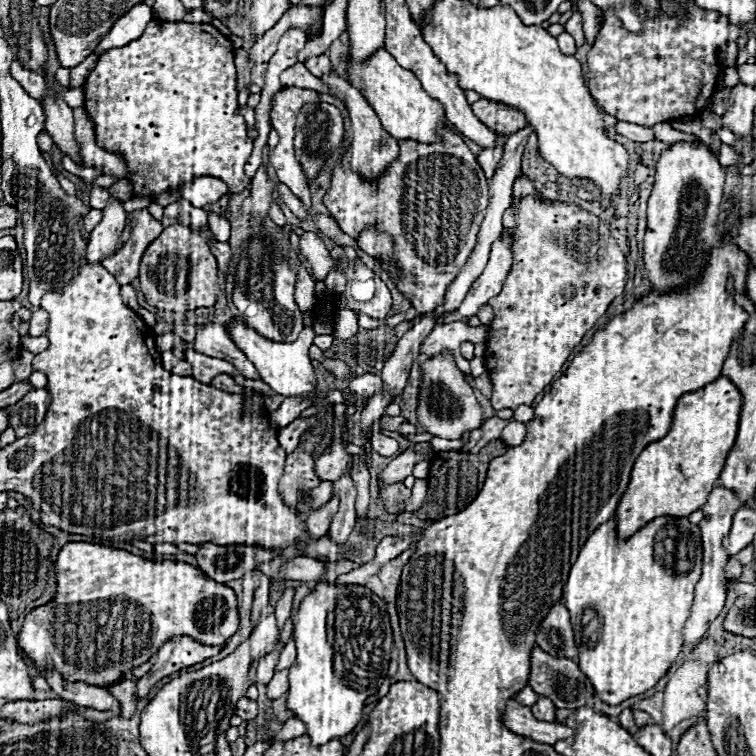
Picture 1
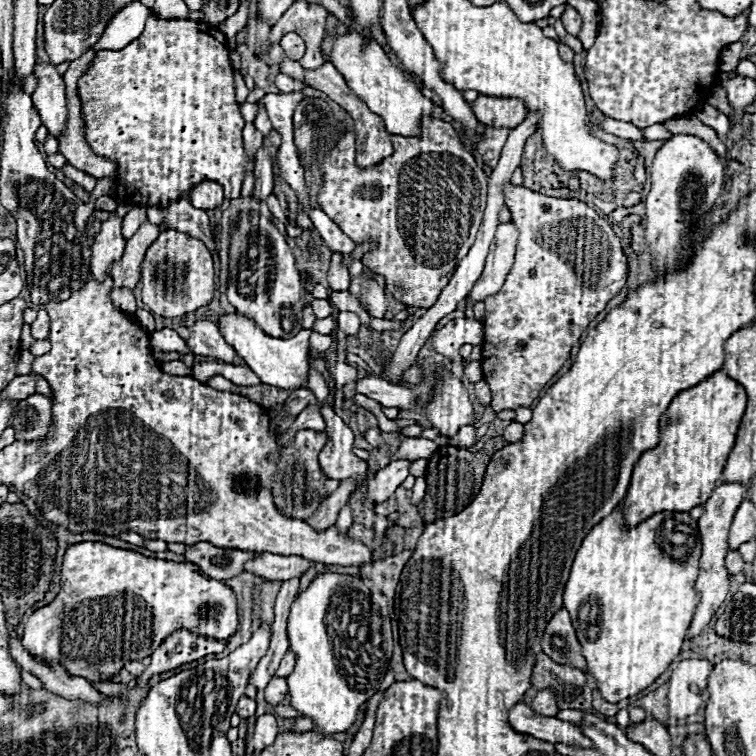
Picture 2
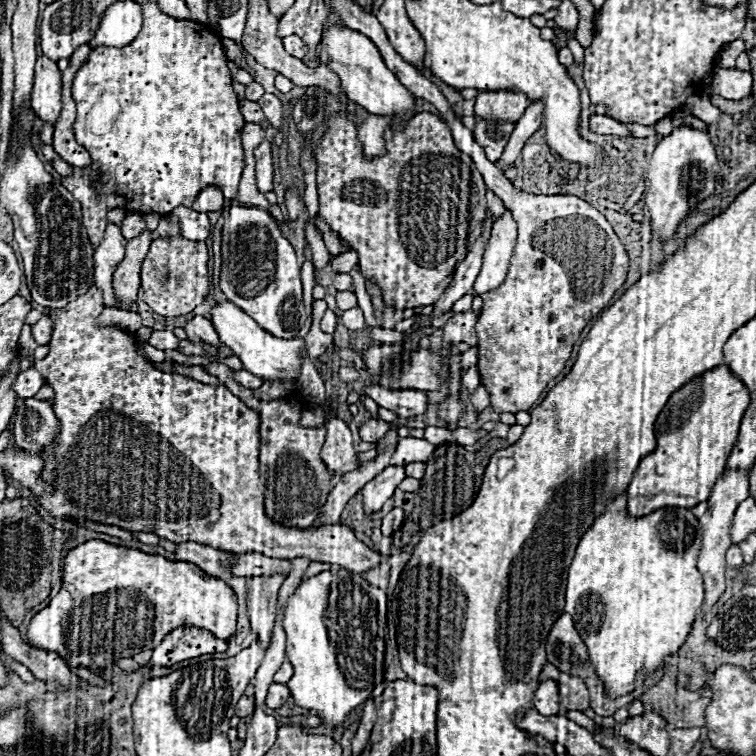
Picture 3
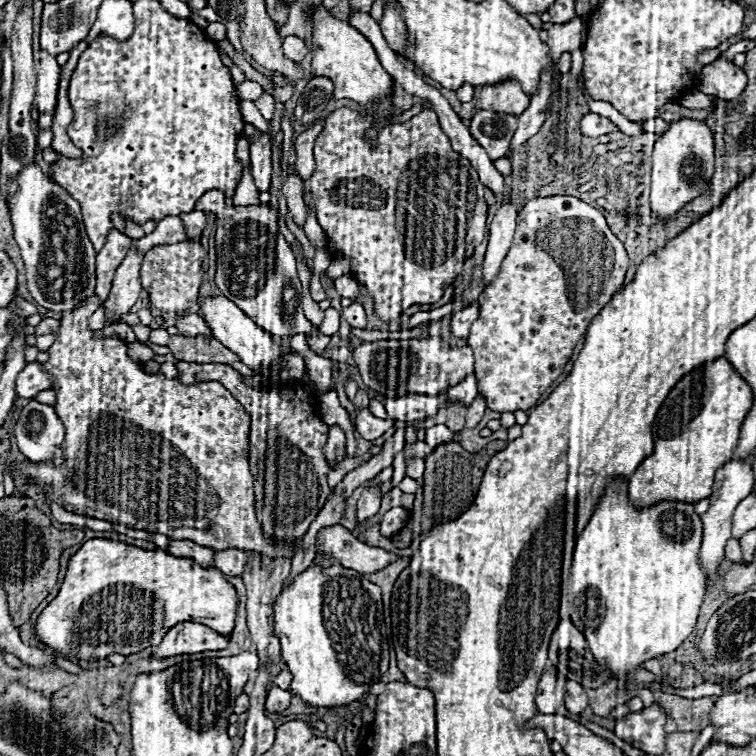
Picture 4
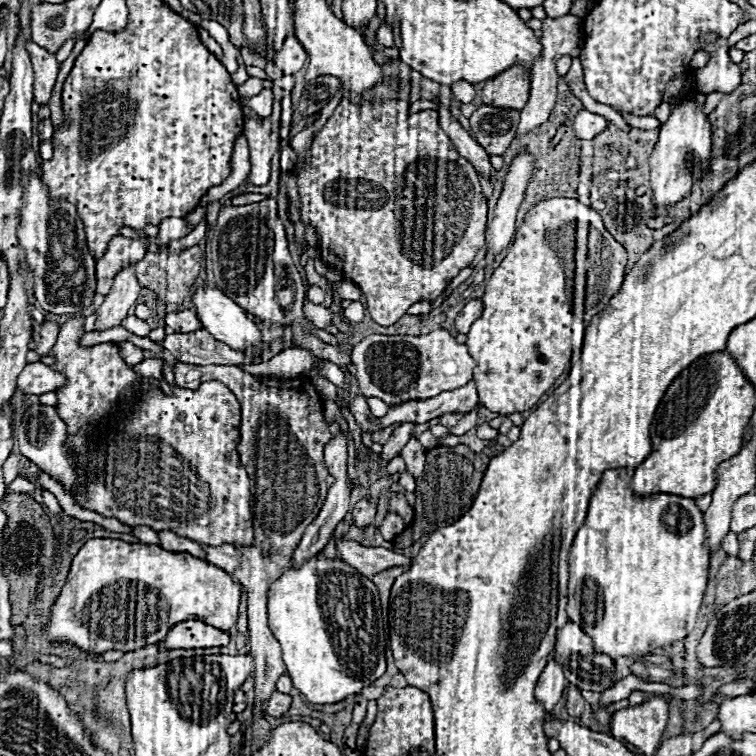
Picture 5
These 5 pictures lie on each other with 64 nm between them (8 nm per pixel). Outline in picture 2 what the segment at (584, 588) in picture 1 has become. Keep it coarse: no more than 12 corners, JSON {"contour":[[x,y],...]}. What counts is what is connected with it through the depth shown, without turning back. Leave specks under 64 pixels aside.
{"contour":[[688,512],[582,540],[564,590],[598,690],[680,654],[700,602]]}

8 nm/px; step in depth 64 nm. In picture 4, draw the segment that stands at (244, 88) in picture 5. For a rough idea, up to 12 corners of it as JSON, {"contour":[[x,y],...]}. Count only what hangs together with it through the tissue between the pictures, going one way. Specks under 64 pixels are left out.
{"contour":[[252,80],[238,84],[240,100],[256,100],[264,94]]}

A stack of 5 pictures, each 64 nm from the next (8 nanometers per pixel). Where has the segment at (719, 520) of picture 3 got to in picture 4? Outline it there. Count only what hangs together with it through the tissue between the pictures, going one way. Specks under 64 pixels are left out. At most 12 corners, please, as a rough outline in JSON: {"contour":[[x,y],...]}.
{"contour":[[750,458],[716,470],[702,514],[700,564],[716,578],[736,504],[752,492]]}

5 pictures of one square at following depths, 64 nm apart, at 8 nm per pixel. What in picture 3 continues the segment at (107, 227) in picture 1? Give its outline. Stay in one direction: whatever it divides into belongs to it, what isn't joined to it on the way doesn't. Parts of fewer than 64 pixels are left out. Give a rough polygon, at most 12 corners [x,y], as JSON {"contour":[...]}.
{"contour":[[110,224],[94,250],[94,284],[116,306],[112,274],[128,240]]}

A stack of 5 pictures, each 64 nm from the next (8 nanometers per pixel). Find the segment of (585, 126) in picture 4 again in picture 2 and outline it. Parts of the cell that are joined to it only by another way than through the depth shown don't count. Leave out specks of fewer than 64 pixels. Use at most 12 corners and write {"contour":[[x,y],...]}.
{"contour":[[602,118],[600,128],[626,140],[644,140],[634,124]]}

